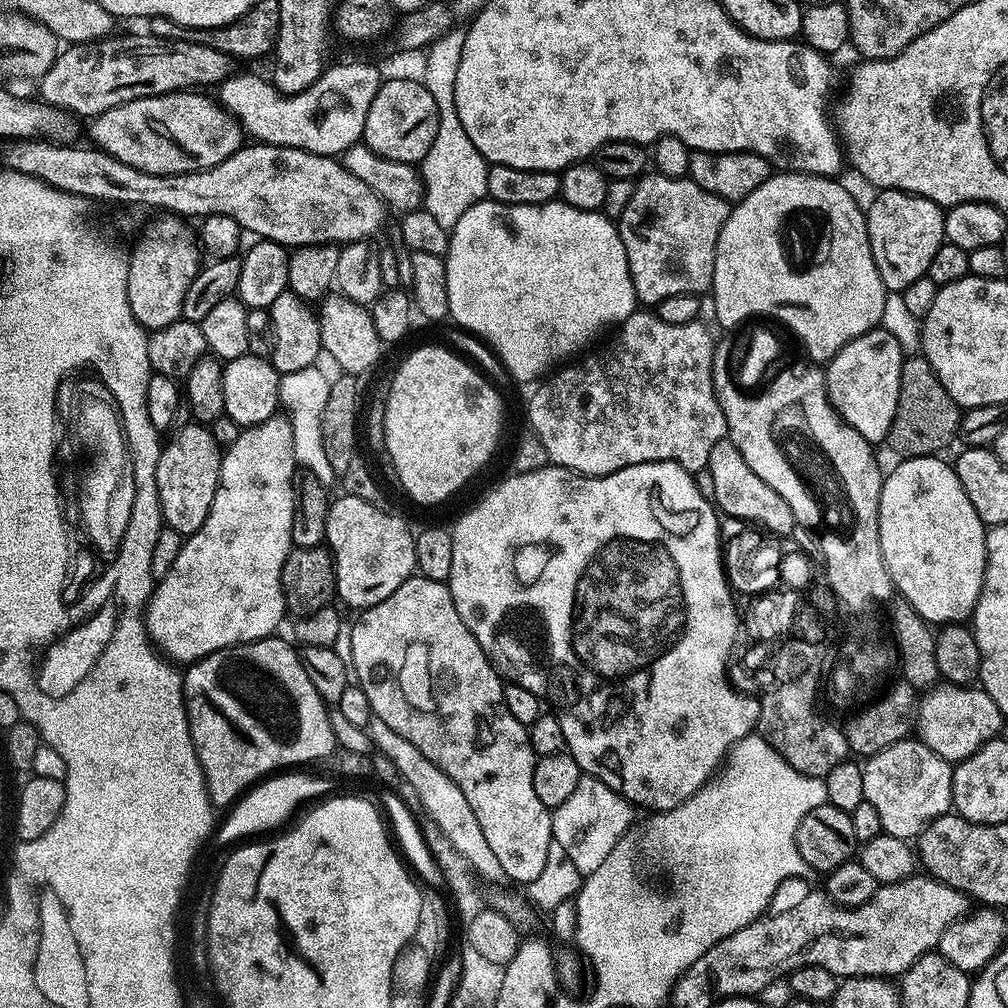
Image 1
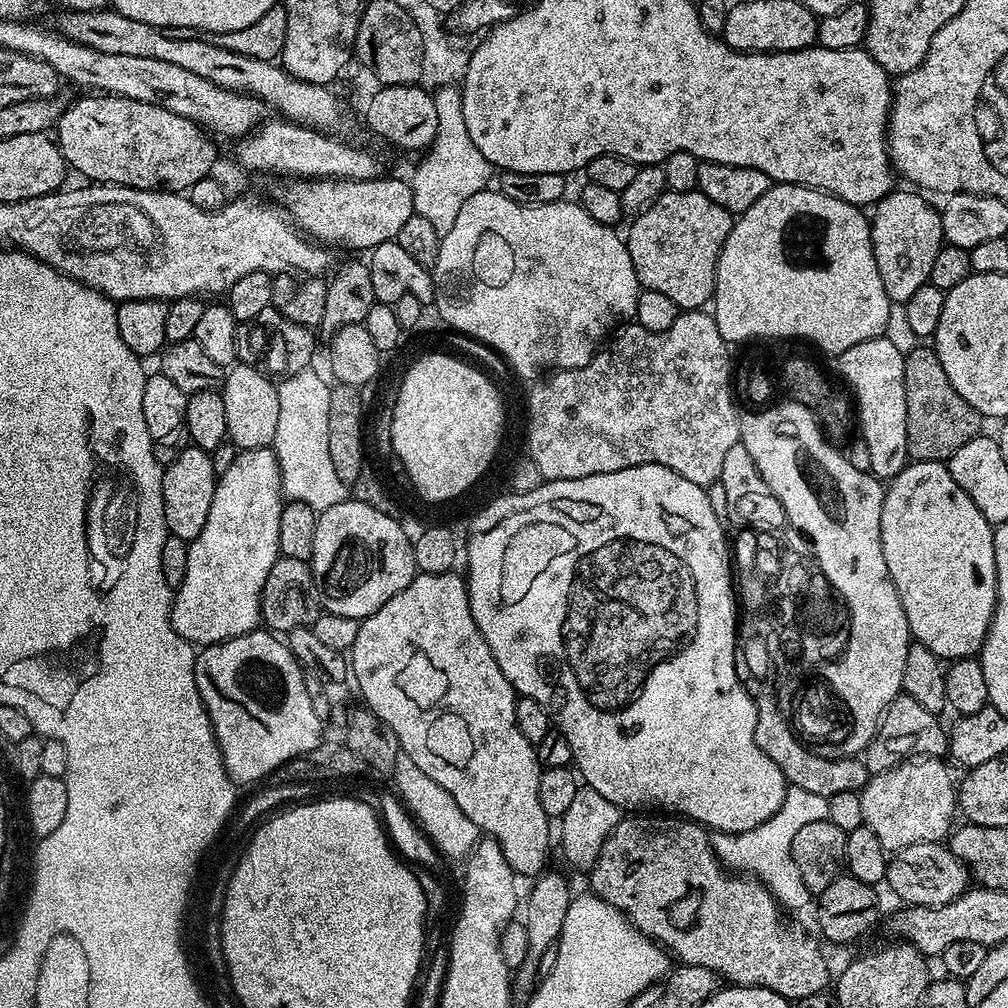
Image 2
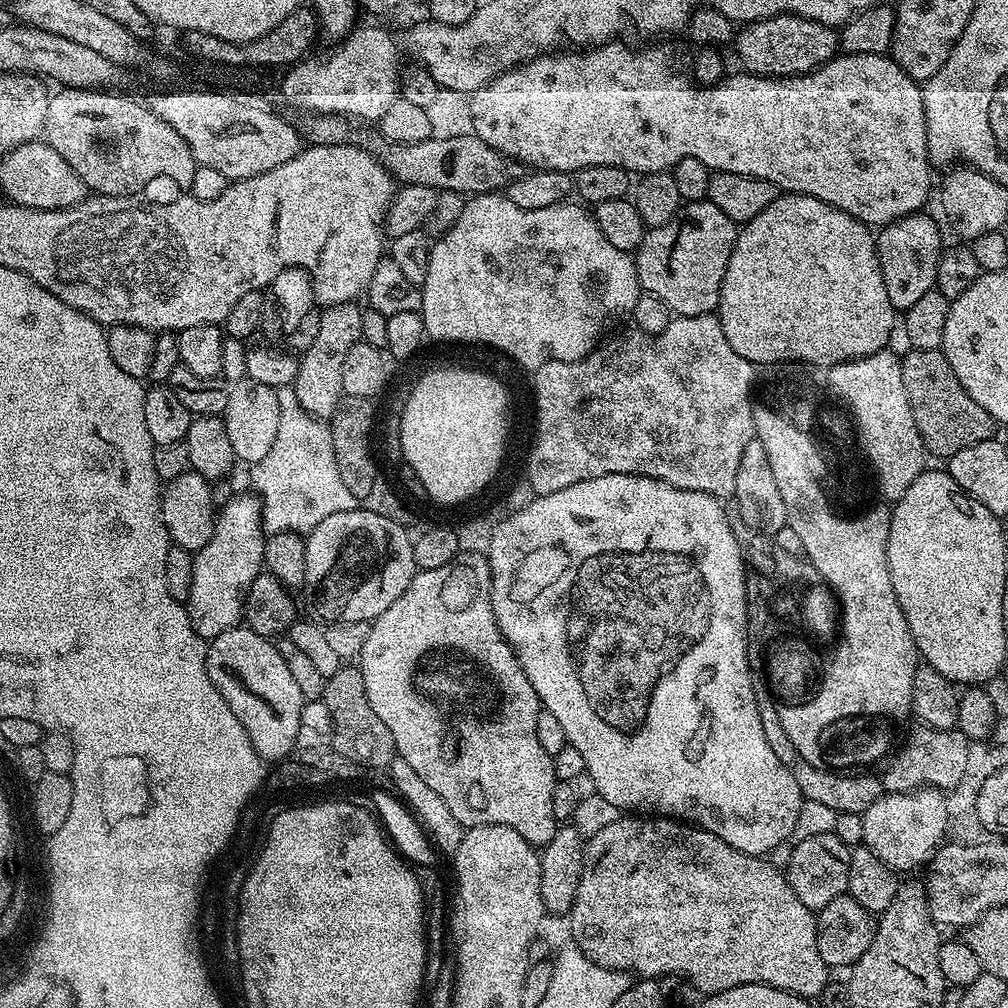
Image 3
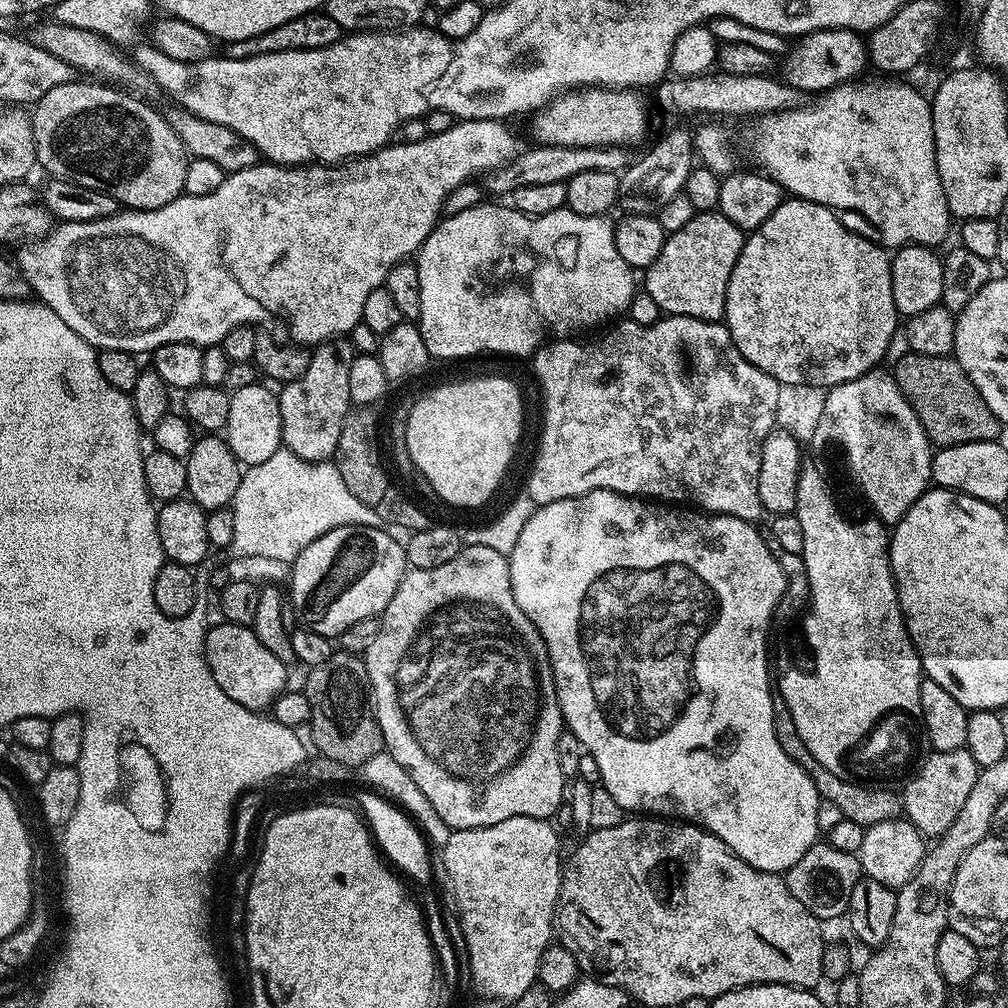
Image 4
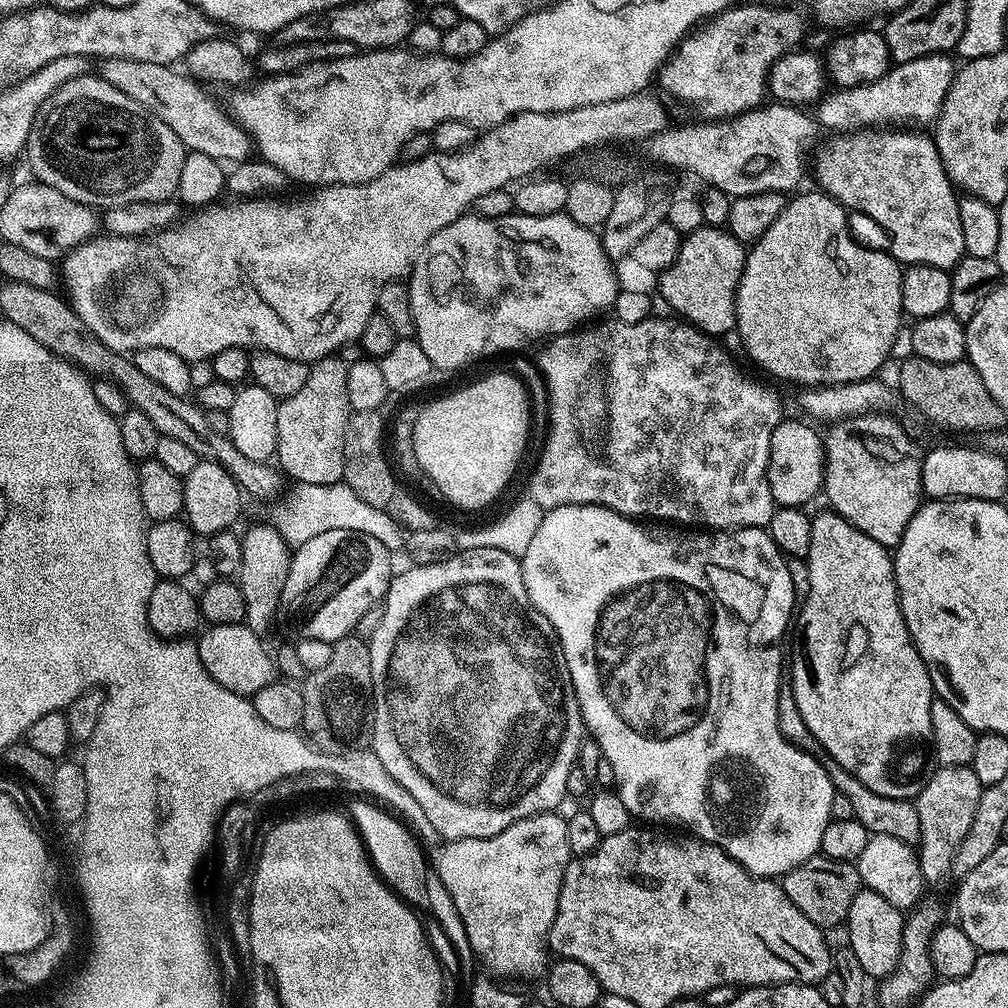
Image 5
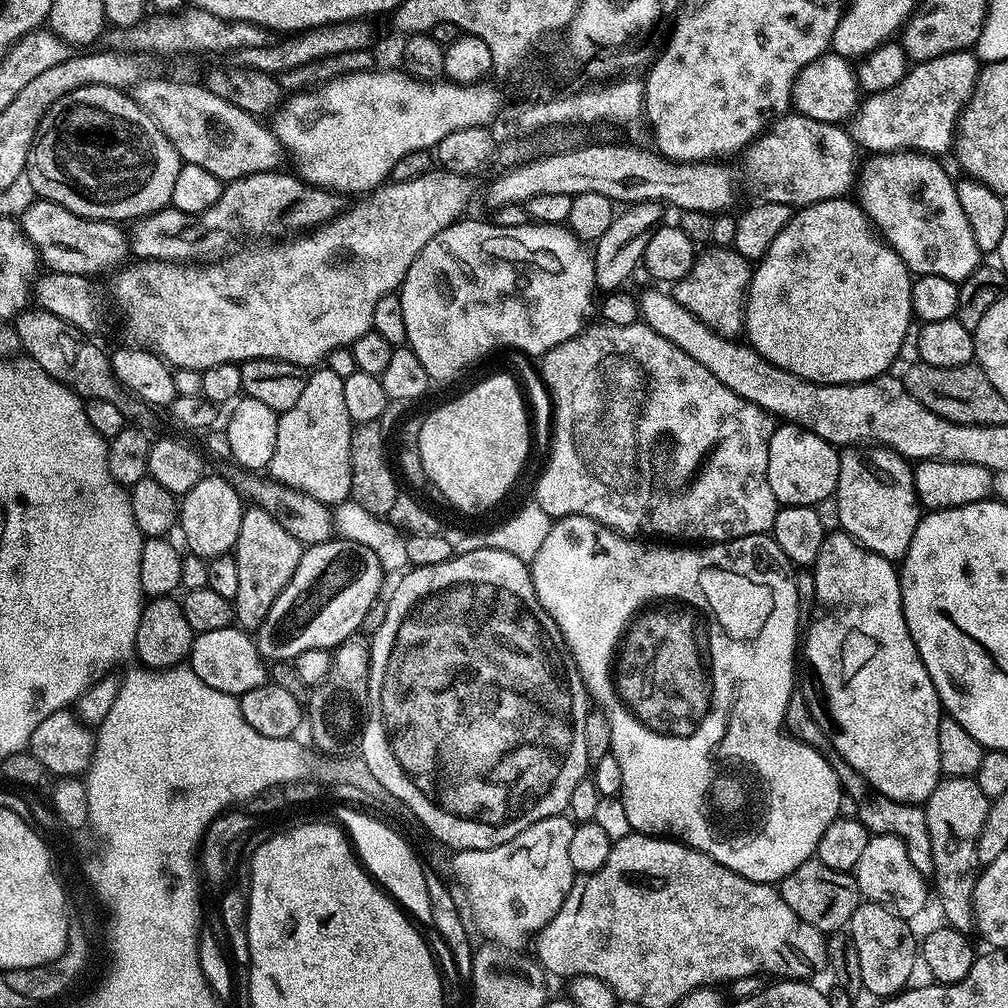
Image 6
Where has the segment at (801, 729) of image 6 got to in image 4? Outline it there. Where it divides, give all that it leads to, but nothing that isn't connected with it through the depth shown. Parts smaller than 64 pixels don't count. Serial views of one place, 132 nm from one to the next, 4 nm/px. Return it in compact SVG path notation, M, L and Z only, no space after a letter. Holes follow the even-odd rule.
M773 699L772 705L776 719L776 733L782 750L786 750L786 754L790 754L790 758L794 762L798 762L798 766L802 766L802 770L806 770L806 774L810 774L821 800L834 802L834 806L838 806L838 810L842 810L845 820L858 822L865 829L878 822L897 819L901 815L902 800L897 793L895 796L888 788L872 788L876 786L865 786L863 783L853 782L838 774L830 774L830 770L823 768L814 758L814 754L810 754L810 750L806 750L802 738L798 738L798 734L794 730L794 722L790 718L790 710L783 699Z

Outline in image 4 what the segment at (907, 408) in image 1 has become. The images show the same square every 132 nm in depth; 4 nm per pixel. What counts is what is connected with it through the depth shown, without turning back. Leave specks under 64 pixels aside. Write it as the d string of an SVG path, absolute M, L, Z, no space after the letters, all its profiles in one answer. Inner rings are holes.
M910 351L894 366L894 375L906 402L910 402L924 433L936 448L1001 439L1000 419L982 402L982 394L978 394L966 370L952 356L927 356Z

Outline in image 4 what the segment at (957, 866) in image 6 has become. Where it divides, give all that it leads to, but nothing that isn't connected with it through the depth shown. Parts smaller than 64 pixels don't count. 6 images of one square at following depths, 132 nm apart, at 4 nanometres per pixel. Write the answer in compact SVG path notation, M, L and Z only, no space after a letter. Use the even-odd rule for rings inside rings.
M967 747L945 752L929 751L927 755L924 765L913 774L912 781L905 786L904 792L902 791L902 812L906 819L920 831L921 836L939 838L946 830L950 830L950 822L954 822L954 818L958 818L958 810L962 810L966 797L970 795L970 790L976 781L978 766Z

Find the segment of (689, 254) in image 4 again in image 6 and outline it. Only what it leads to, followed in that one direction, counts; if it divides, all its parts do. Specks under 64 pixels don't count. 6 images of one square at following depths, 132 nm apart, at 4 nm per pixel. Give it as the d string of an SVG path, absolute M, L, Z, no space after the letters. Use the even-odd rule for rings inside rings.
M709 247L697 255L694 266L690 266L690 274L686 274L686 278L676 281L675 298L682 306L686 306L686 310L690 310L690 314L694 314L694 318L698 318L703 324L710 326L710 330L714 330L719 336L739 337L744 332L744 309L748 285L752 283L752 269L753 265L749 260L742 258L742 254L738 254L735 248Z

